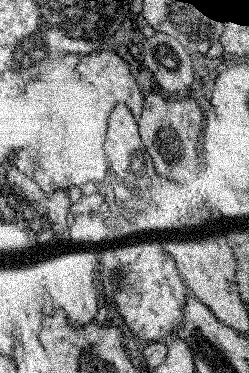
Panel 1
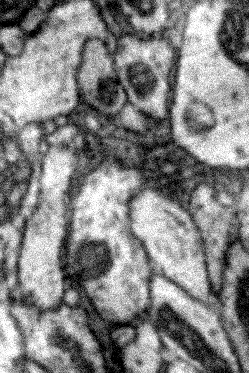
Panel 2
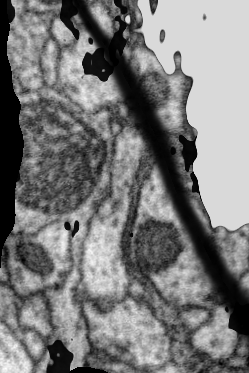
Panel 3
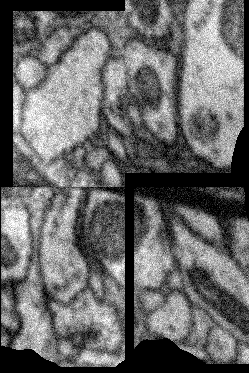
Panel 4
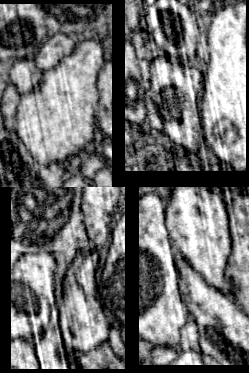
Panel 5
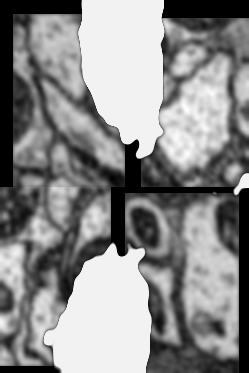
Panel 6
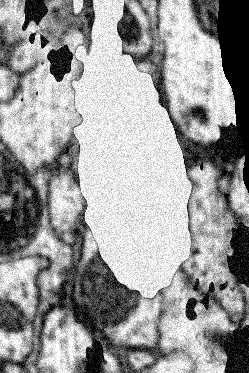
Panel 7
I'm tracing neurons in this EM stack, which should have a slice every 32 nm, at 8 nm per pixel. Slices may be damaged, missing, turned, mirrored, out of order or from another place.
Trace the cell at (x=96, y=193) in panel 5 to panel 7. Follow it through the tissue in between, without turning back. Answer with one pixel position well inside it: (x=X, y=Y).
(x=66, y=196)

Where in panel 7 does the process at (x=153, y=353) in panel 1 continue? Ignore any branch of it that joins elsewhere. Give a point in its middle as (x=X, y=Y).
(x=138, y=359)

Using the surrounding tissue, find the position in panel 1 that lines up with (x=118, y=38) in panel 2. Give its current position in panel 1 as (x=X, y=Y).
(x=144, y=102)

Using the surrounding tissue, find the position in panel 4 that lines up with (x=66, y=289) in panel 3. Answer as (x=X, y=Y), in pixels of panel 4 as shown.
(x=28, y=276)

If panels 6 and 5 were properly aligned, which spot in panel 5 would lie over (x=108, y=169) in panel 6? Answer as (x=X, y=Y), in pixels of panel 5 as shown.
(x=237, y=349)

